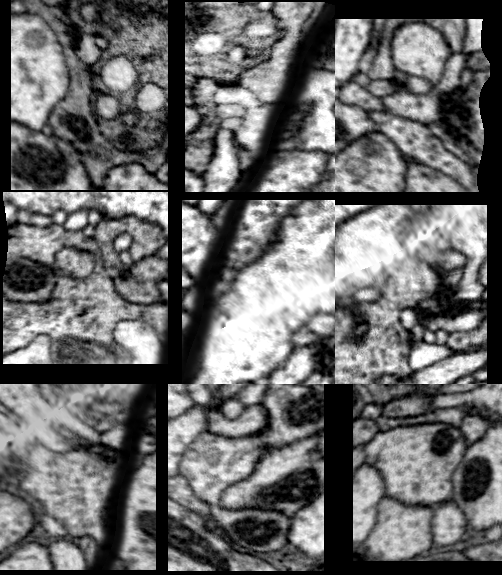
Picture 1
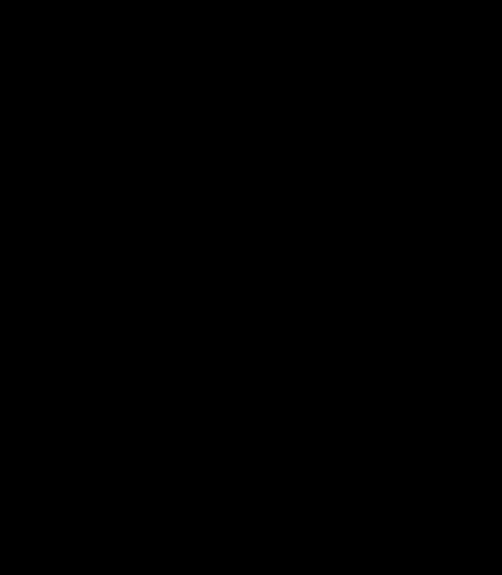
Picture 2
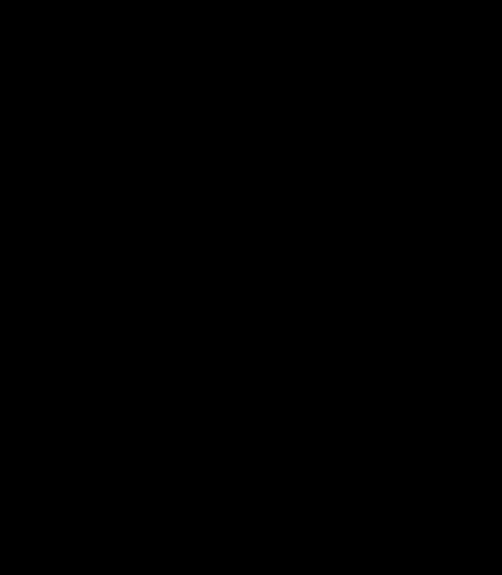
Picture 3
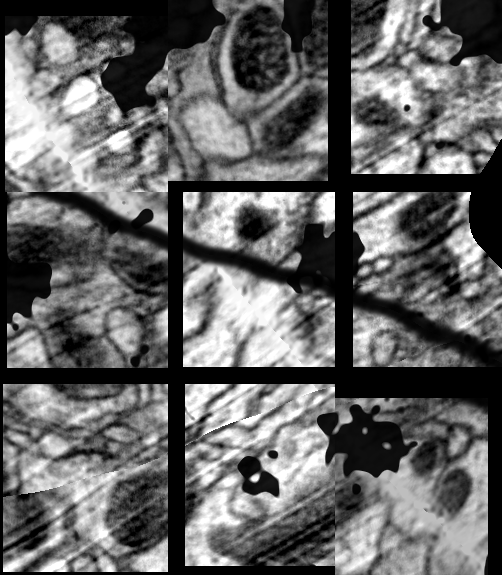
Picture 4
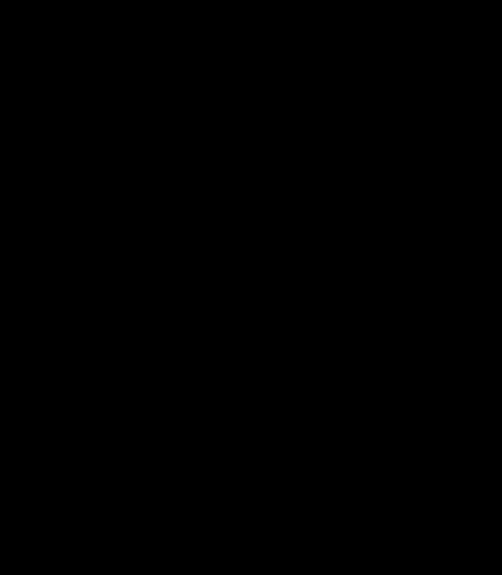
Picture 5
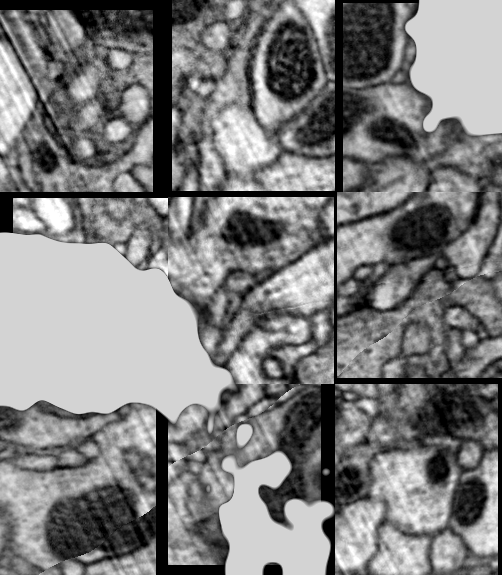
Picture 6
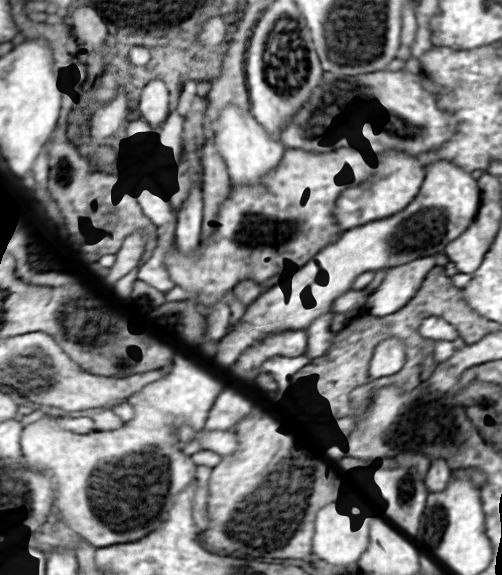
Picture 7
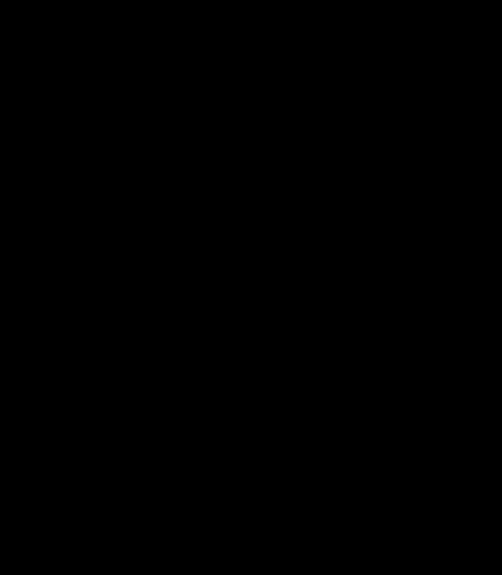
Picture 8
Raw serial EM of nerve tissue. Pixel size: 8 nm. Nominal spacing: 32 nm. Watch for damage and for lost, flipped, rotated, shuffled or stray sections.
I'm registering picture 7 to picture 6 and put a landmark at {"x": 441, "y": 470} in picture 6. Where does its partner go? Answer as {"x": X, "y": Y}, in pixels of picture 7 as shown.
{"x": 410, "y": 488}

